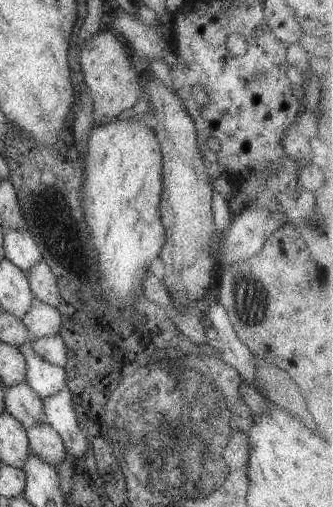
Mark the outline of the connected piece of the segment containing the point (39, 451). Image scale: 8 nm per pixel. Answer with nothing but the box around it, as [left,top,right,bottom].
[26,424,65,467]

